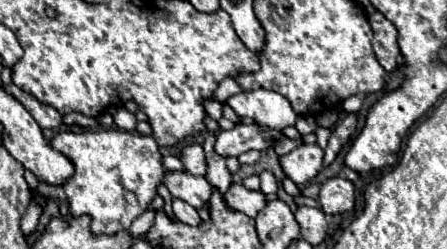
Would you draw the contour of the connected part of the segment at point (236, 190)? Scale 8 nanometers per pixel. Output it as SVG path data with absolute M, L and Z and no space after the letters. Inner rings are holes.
M231 184L225 198L235 210L245 214L259 214L267 206L265 194L261 190L249 190L243 184Z

